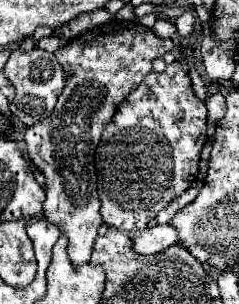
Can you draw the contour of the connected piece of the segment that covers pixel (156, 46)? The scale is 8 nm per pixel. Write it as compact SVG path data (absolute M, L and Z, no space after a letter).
M112 19L82 33L54 53L70 79L52 115L26 129L26 145L30 161L46 177L42 215L68 239L68 257L74 267L90 261L94 239L102 225L94 169L94 151L100 143L100 135L110 123L116 107L148 73L152 73L152 61L164 57L168 51L172 51L170 39L158 37L152 29L136 21Z

